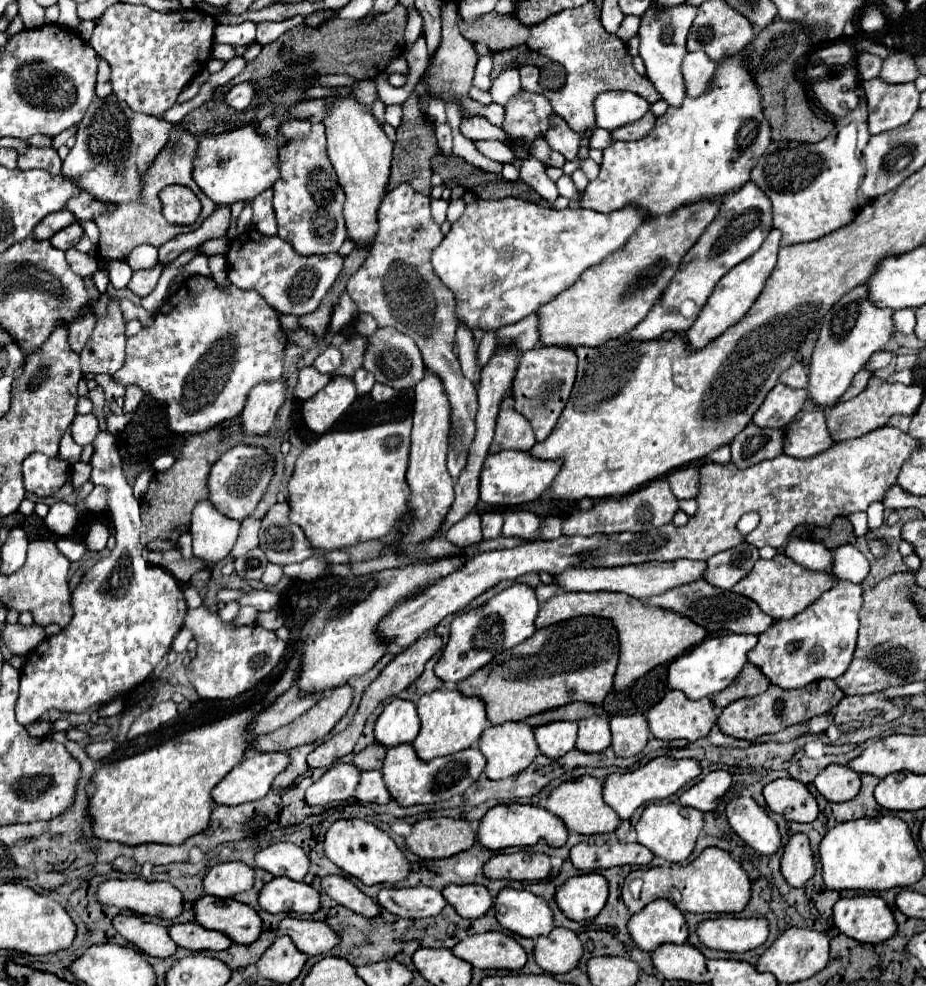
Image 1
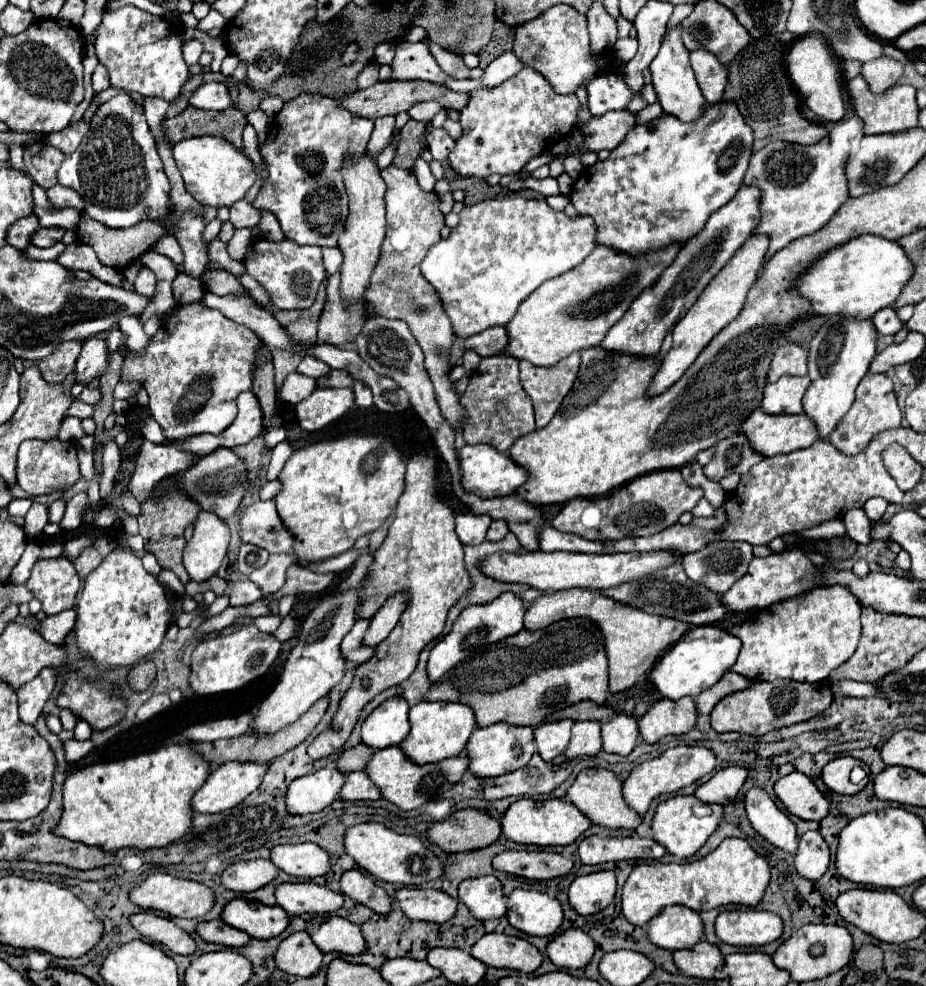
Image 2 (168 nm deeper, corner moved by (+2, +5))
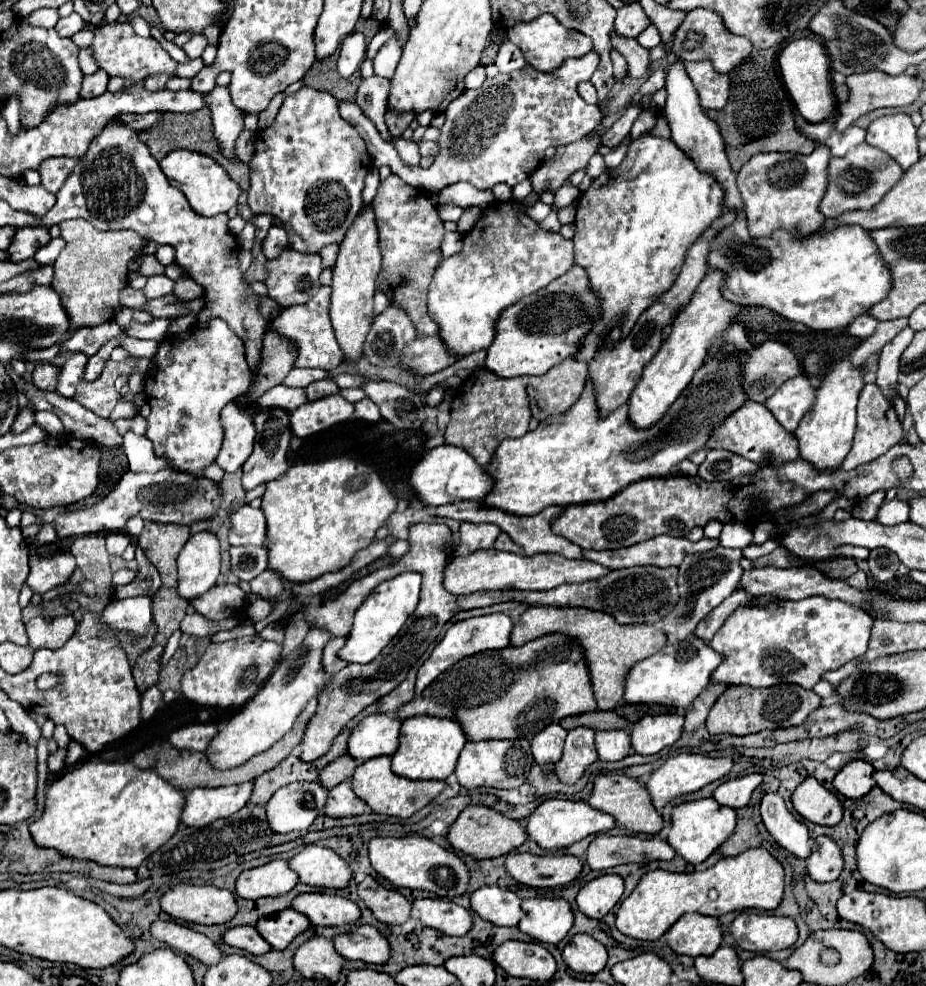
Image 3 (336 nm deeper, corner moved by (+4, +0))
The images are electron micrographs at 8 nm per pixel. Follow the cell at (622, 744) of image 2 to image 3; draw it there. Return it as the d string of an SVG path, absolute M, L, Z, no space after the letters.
M607 730L595 734L595 748L599 760L615 762L631 754L631 740L627 730Z

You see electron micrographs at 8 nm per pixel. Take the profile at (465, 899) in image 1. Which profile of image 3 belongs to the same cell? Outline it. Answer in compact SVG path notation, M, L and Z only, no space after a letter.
M483 886L471 896L471 910L495 926L517 926L521 920L521 898L499 886Z

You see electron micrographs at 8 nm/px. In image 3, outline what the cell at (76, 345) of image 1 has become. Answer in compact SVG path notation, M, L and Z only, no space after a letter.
M37 364L35 370L33 370L33 384L39 388L39 390L49 390L53 392L55 386L57 386L57 378L59 378L59 368L51 366L51 364Z

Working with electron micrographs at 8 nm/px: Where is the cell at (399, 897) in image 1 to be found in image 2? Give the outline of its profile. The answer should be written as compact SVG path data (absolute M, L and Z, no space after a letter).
M403 887L395 891L399 909L417 921L443 923L455 915L457 901L439 889L411 889Z

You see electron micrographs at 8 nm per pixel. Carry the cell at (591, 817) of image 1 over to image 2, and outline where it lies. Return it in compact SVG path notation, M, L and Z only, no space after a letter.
M583 769L567 789L565 801L573 803L593 825L607 829L635 829L641 823L641 817L629 809L621 797L621 779L607 769Z

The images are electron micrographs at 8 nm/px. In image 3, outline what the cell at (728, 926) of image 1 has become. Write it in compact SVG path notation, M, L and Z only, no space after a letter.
M741 912L731 924L731 934L743 950L751 952L785 950L799 938L793 918L755 912Z

